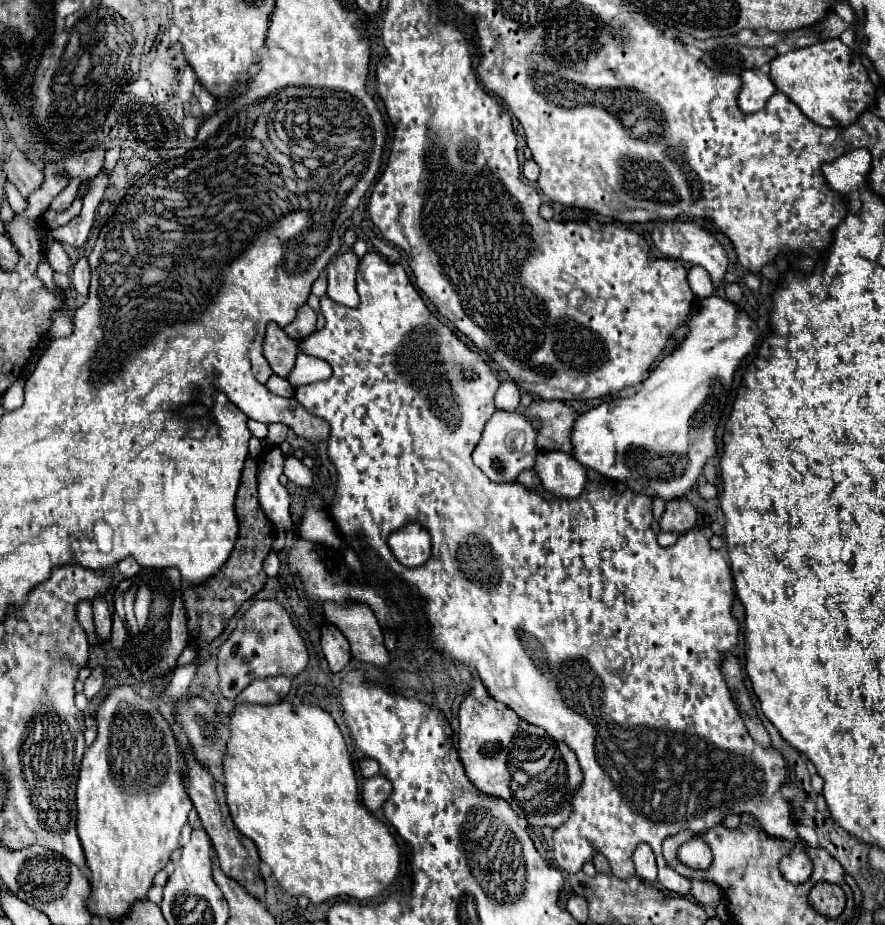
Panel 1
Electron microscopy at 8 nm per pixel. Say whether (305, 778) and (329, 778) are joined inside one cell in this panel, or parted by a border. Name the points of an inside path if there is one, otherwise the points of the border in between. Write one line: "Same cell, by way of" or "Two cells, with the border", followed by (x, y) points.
Same cell, by way of (316, 777)

